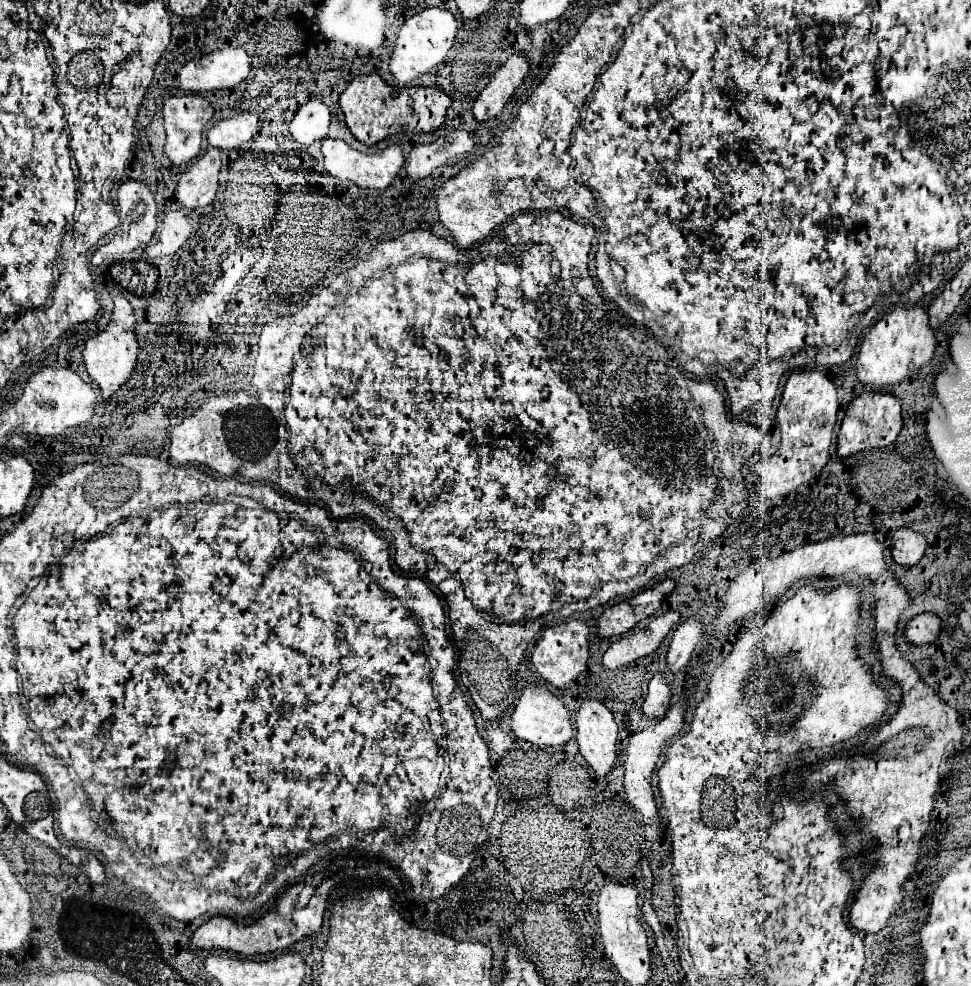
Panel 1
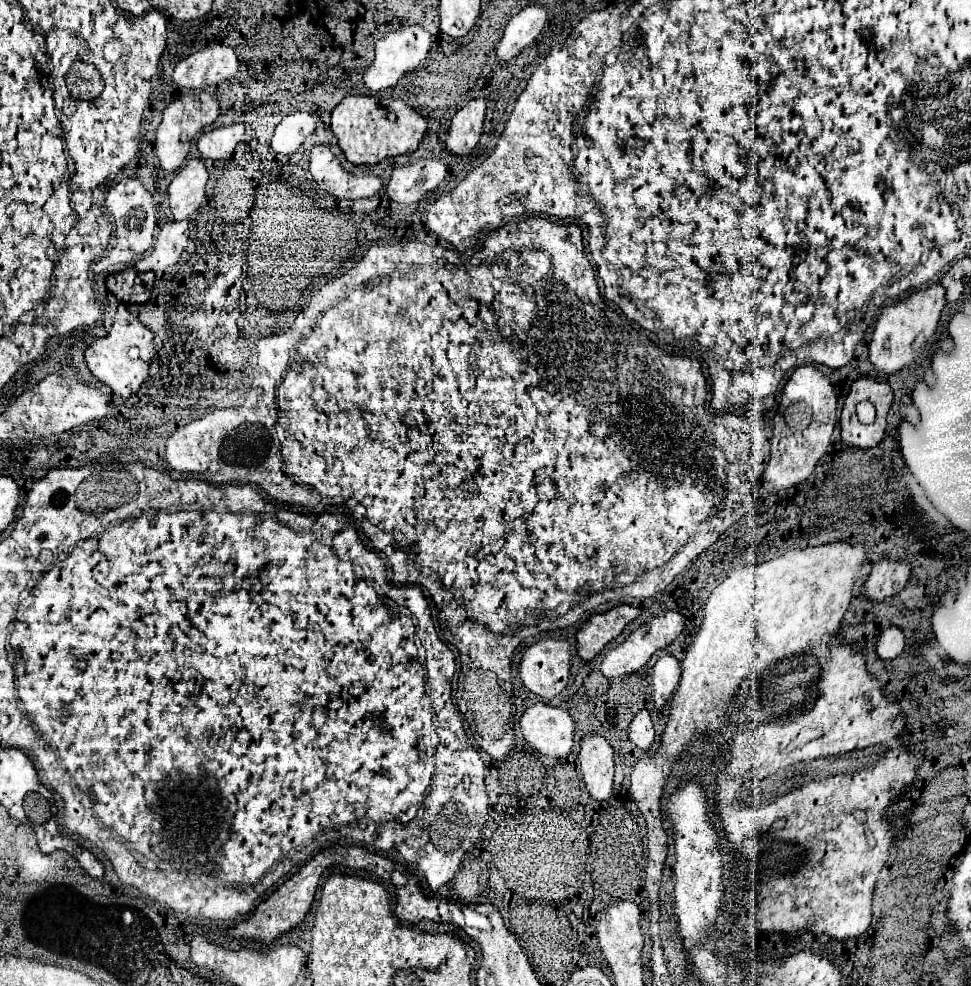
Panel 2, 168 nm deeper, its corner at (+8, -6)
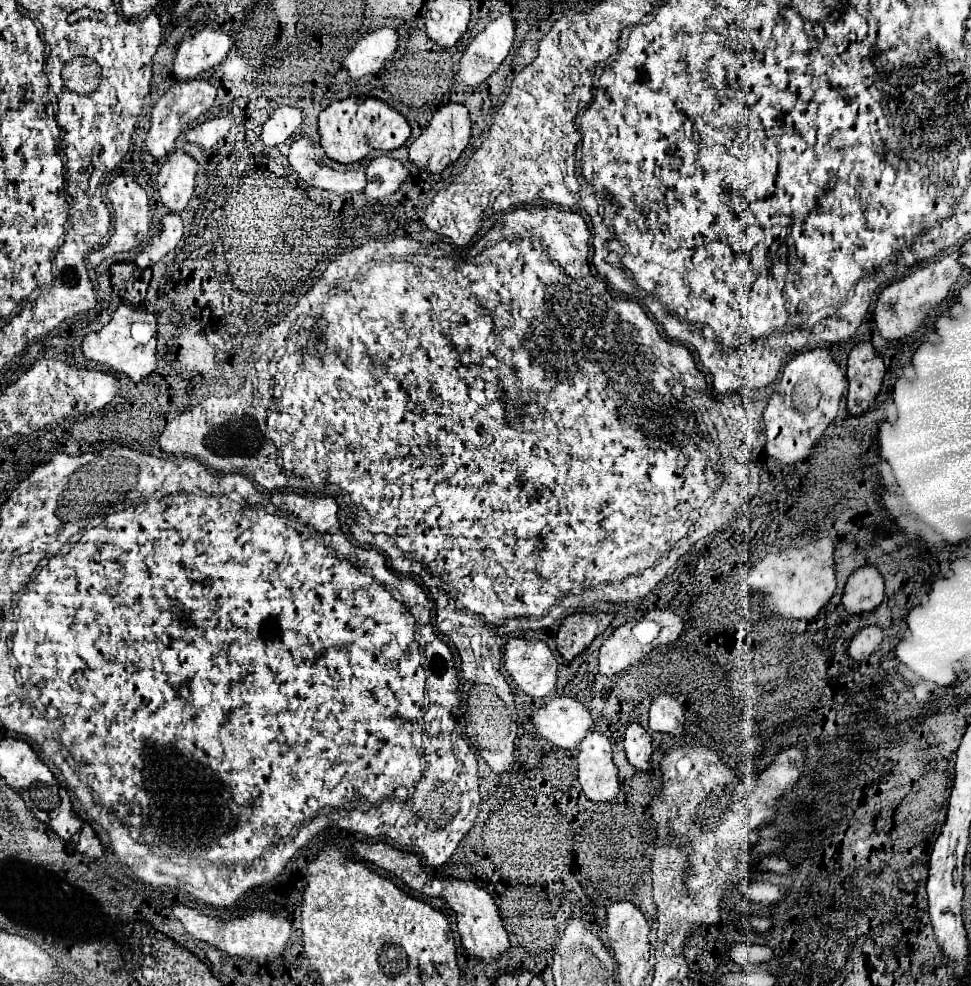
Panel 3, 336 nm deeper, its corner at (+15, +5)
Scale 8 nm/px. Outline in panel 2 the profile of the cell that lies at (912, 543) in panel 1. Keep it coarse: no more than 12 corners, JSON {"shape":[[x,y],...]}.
{"shape":[[881,559],[861,595],[883,601],[899,593],[911,575],[907,561]]}

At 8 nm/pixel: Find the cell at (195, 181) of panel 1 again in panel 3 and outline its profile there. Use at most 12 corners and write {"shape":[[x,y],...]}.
{"shape":[[184,152],[164,160],[156,184],[170,212],[194,194],[198,162]]}

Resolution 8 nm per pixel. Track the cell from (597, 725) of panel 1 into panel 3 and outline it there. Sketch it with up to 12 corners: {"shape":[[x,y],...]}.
{"shape":[[588,732],[578,746],[586,798],[608,802],[620,790],[610,740]]}

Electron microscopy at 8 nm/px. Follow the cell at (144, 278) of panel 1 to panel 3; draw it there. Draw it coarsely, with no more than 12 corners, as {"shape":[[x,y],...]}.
{"shape":[[134,262],[110,268],[114,294],[140,304],[150,282],[150,268]]}

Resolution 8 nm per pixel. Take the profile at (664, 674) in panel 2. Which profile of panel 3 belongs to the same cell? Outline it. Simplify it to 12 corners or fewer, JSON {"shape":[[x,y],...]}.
{"shape":[[664,690],[650,704],[654,732],[682,736],[684,708]]}

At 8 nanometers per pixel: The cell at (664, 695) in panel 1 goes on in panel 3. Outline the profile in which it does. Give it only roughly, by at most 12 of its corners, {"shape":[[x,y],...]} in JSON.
{"shape":[[630,720],[624,750],[632,766],[648,770],[652,738]]}

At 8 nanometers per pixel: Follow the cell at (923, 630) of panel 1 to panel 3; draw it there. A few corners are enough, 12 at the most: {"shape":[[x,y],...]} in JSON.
{"shape":[[866,626],[852,638],[848,654],[866,660],[884,640],[880,626]]}

